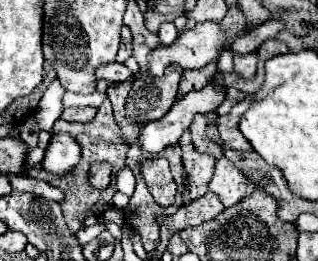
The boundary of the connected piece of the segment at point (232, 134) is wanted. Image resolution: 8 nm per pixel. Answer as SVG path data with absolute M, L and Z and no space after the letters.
M247 95L239 105L235 105L227 115L217 119L217 131L219 137L223 141L225 147L229 149L237 149L237 151L251 151L251 143L237 131L237 123L239 123L239 115L243 115L243 111L247 111L251 97Z

